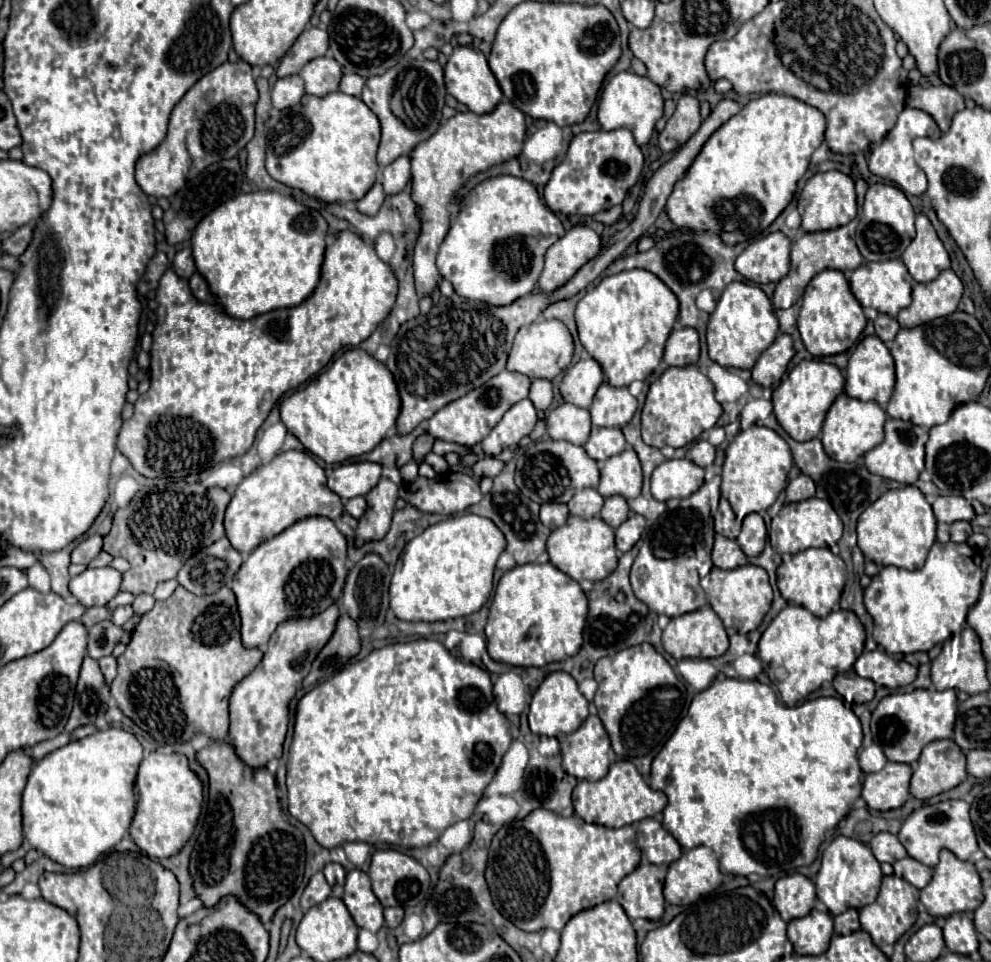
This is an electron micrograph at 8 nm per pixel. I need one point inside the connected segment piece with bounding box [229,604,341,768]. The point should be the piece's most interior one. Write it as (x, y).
(259, 706)

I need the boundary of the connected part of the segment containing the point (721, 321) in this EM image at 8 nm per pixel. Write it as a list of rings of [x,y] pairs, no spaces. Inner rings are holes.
[[[731,282],[721,294],[715,312],[707,324],[709,358],[725,368],[751,370],[765,348],[773,344],[779,334],[779,320],[767,294],[753,284]]]

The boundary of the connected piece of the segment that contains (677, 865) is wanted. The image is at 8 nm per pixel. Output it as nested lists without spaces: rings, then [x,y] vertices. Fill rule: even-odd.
[[[697,846],[685,850],[683,856],[669,864],[665,878],[665,898],[671,904],[687,906],[697,902],[703,894],[713,892],[723,882],[719,862],[713,856],[711,848]]]

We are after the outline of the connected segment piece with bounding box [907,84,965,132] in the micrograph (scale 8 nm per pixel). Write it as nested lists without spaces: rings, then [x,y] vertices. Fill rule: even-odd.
[[[945,84],[929,88],[911,86],[907,92],[907,106],[931,114],[941,132],[947,132],[953,116],[965,108],[965,100],[955,88],[949,88]]]

